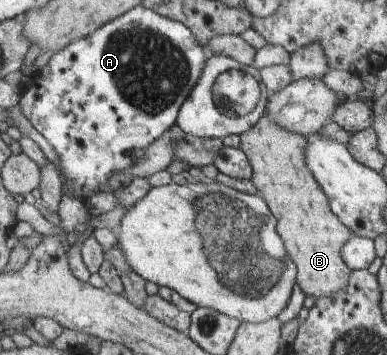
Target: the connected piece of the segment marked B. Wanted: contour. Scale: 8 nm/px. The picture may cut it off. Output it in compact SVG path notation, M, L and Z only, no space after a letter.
M269 115L264 117L246 133L240 135L241 148L247 153L254 175L251 180L257 190L257 194L263 196L268 202L273 214L277 215L279 222L279 234L283 236L287 250L291 258L298 266L298 284L307 296L318 299L343 292L350 281L353 269L345 262L342 250L345 244L351 240L352 230L335 214L332 209L328 194L325 194L321 183L315 178L311 167L306 161L306 148L308 138L305 135L291 132L281 126Z

